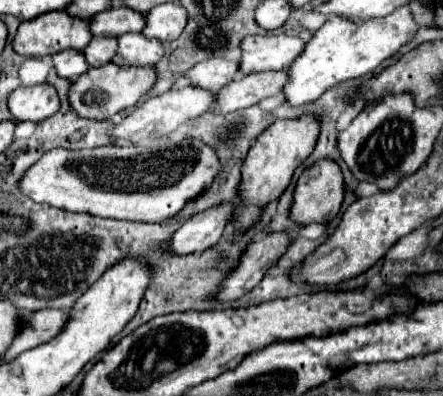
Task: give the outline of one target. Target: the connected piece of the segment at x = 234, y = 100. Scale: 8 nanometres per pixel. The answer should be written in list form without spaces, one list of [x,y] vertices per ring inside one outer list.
[[[269,70],[239,76],[233,82],[229,82],[229,86],[221,88],[213,112],[227,114],[241,108],[249,108],[269,96],[279,94],[283,84],[285,84],[285,70],[273,70],[273,72]]]

